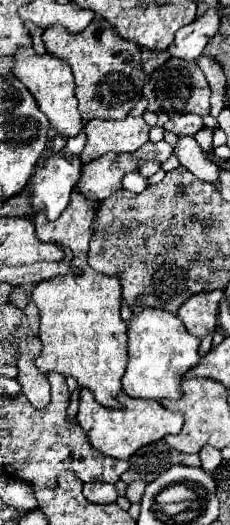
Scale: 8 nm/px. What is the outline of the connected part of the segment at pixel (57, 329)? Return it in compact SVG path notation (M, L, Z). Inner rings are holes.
M75 188L75 196L71 198L71 208L55 220L55 224L47 224L43 216L35 220L35 230L41 240L51 240L57 244L65 244L73 252L71 272L59 278L49 278L39 282L33 290L33 300L41 314L39 338L43 342L43 350L35 360L41 374L57 372L65 378L73 376L81 388L89 388L95 400L107 408L121 408L117 396L121 394L121 378L125 372L125 356L127 356L127 324L119 316L121 306L121 284L113 276L105 276L95 272L87 264L89 238L91 238L91 222L95 218L99 202L87 200Z

